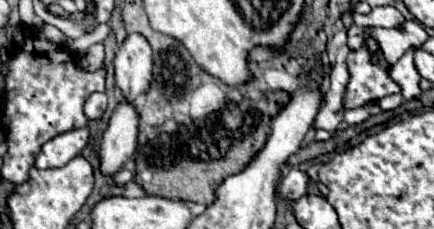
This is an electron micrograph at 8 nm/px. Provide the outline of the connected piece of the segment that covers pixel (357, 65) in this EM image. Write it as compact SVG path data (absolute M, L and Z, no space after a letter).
M363 42L359 50L349 52L347 66L349 66L349 82L345 88L343 110L365 106L369 102L379 102L383 96L401 92L399 84L393 82L389 76L391 66L383 58L381 48L377 50L377 54L373 54L369 46Z

